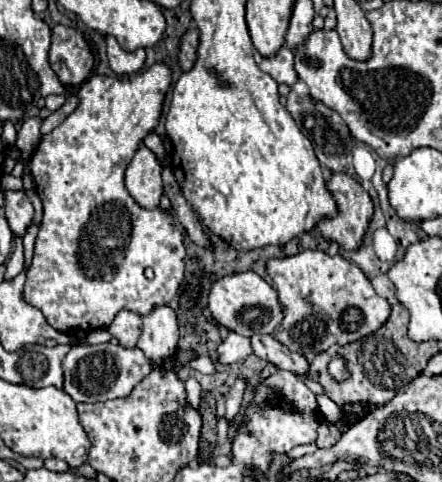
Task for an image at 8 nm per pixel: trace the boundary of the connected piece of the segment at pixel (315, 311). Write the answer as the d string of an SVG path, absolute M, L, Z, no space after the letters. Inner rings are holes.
M307 249L293 257L269 259L267 273L285 307L285 317L275 331L275 339L309 361L335 343L347 345L377 331L391 313L391 305L375 293L363 271L341 255L329 257L323 251Z

